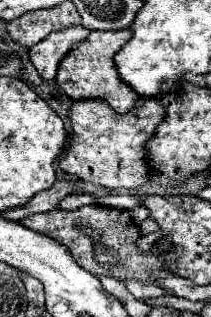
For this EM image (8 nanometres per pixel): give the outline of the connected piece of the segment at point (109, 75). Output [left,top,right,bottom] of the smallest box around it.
[57,29,141,115]

